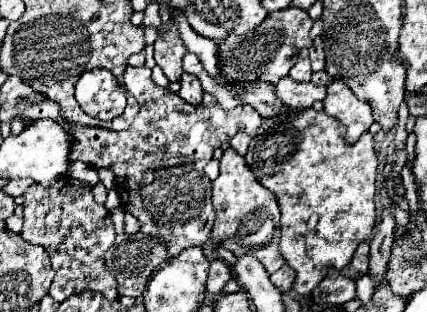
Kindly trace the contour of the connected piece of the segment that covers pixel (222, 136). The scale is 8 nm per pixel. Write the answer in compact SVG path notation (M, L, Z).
M129 66L123 82L139 104L137 120L123 132L67 124L59 112L59 104L51 98L43 98L41 102L21 98L17 100L17 108L21 116L51 118L61 124L71 134L71 160L111 168L123 208L139 220L143 232L165 240L169 256L177 256L191 246L203 246L215 220L215 210L211 206L211 180L205 176L203 166L211 160L213 150L231 140L237 132L255 136L261 116L247 104L223 110L219 102L207 94L201 104L187 104L169 88L157 86L147 66Z

